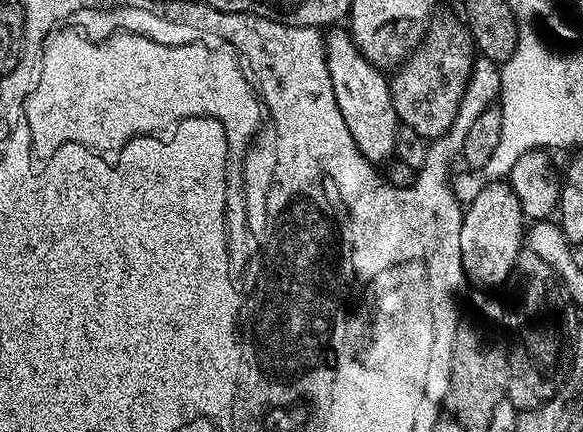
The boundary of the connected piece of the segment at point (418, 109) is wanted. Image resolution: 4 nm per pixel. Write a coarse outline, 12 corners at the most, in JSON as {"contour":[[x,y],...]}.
{"contour":[[430,28],[391,81],[398,122],[449,132],[475,49]]}

